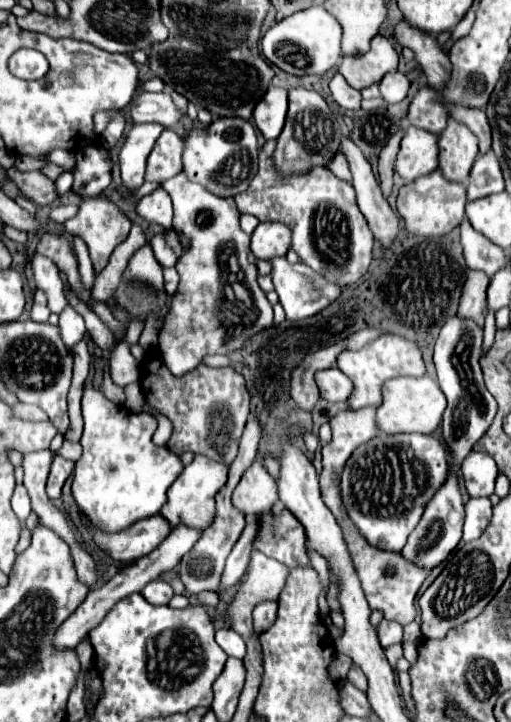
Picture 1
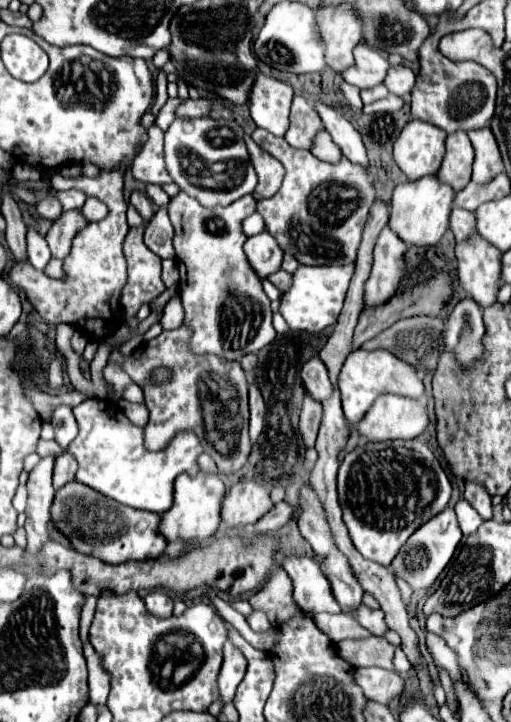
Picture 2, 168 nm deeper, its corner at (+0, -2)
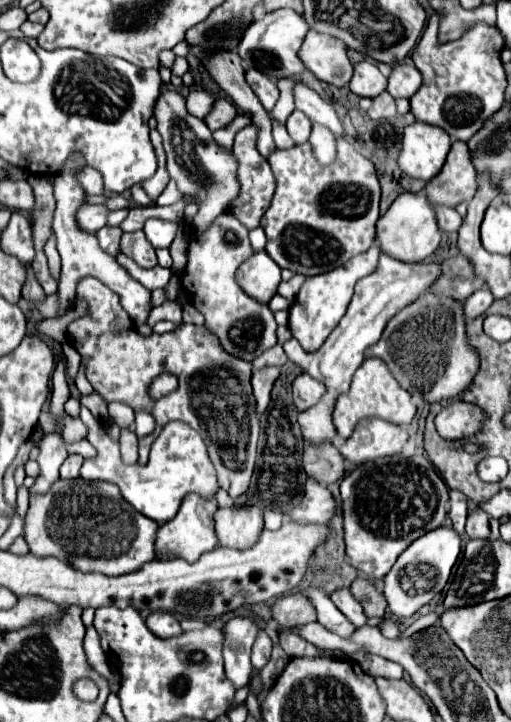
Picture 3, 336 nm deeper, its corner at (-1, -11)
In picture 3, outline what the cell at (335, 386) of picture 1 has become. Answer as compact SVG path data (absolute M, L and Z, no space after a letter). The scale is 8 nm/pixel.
M300 374L292 382L292 392L298 410L304 412L322 400L322 396L326 394L326 386L320 380L314 380L310 374Z

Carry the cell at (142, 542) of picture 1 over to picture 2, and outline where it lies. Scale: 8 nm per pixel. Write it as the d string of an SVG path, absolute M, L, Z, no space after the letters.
M69 481L65 487L57 489L51 505L51 523L69 539L71 547L77 553L93 555L109 565L147 561L163 555L167 541L159 533L159 521L161 517L157 513L121 505L79 481Z

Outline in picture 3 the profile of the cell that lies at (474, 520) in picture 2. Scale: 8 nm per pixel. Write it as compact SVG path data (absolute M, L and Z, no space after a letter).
M450 490L450 518L452 526L458 534L464 534L464 524L466 524L466 514L468 514L468 500L464 494Z

